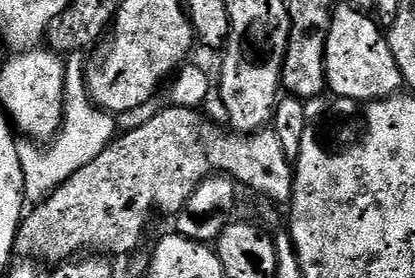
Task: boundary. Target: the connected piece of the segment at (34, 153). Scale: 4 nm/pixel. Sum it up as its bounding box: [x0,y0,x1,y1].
[18,53,118,204]

